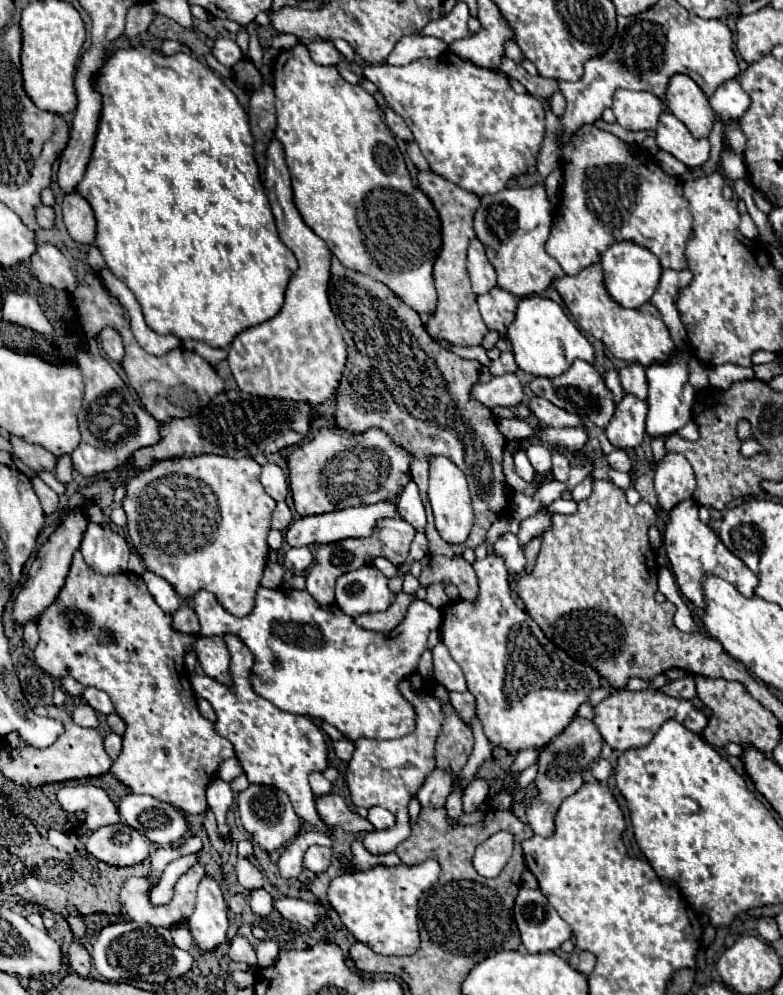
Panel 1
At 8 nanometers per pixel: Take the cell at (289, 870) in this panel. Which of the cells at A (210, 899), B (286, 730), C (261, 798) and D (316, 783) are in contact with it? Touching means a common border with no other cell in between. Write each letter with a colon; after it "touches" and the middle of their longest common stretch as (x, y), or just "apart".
A: apart
B: touches (320, 831)
C: touches (291, 840)
D: apart

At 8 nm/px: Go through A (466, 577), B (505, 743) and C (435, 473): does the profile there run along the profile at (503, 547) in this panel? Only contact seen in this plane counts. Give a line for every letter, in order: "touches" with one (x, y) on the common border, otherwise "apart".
A: apart
B: touches (504, 564)
C: apart

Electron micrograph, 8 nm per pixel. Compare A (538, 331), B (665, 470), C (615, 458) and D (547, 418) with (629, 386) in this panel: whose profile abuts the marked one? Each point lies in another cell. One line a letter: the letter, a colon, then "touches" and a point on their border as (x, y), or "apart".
A: apart
B: apart
C: apart
D: apart

